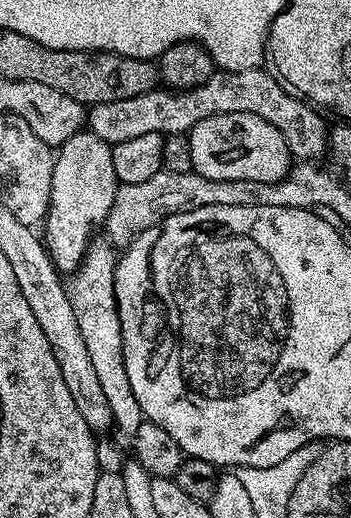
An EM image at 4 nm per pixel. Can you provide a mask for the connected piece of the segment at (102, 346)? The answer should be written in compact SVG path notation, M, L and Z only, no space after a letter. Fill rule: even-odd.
M92 245L87 248L78 270L72 276L72 283L69 283L69 294L81 337L84 338L93 369L101 380L101 389L109 402L114 430L117 429L118 435L129 441L134 438L143 418L129 386L128 374L125 373L123 338L115 293L117 251L114 246L106 246Z

